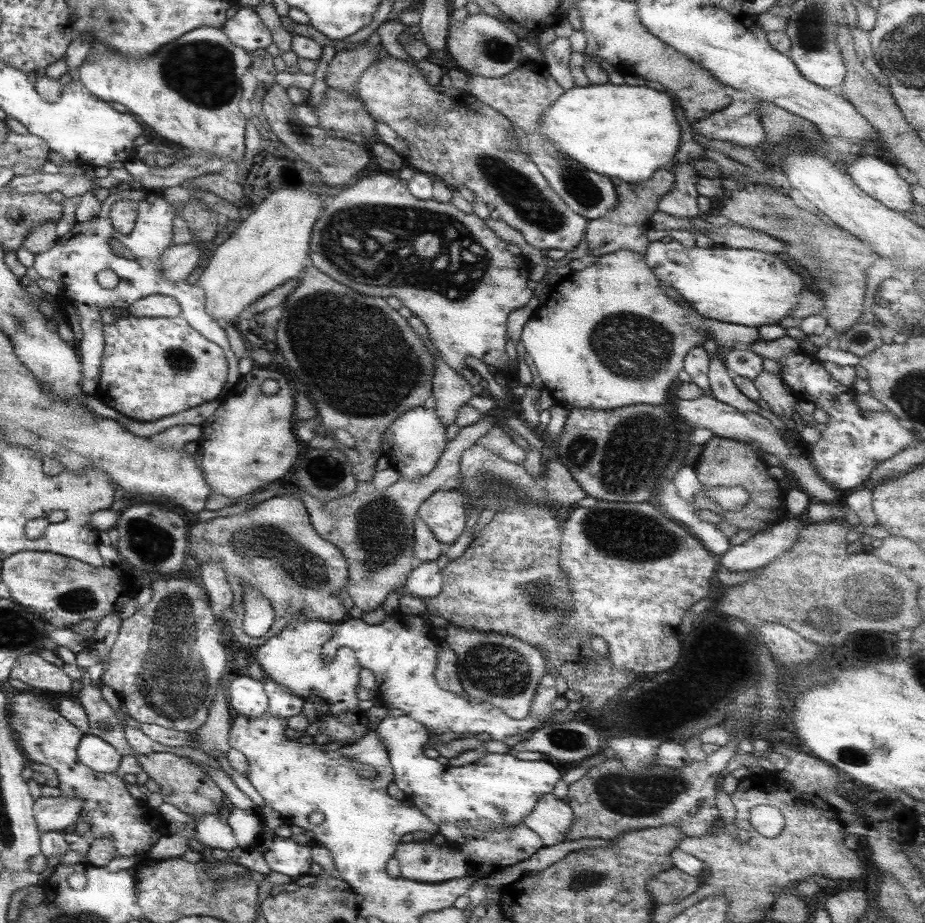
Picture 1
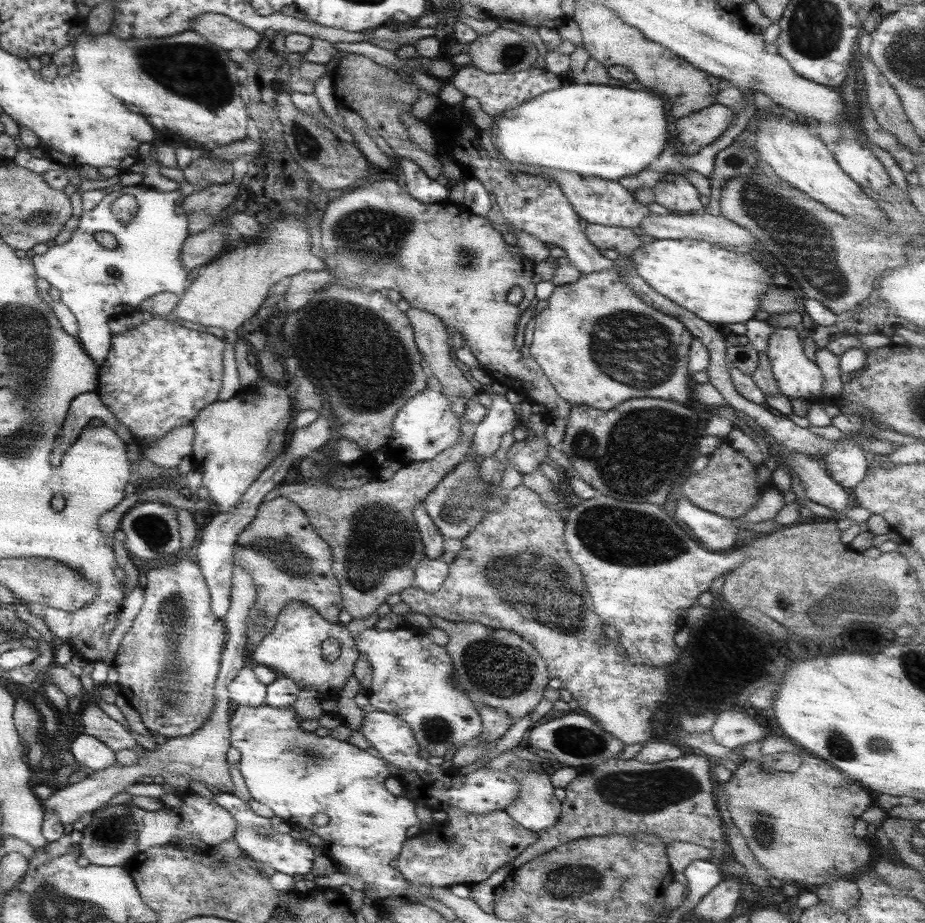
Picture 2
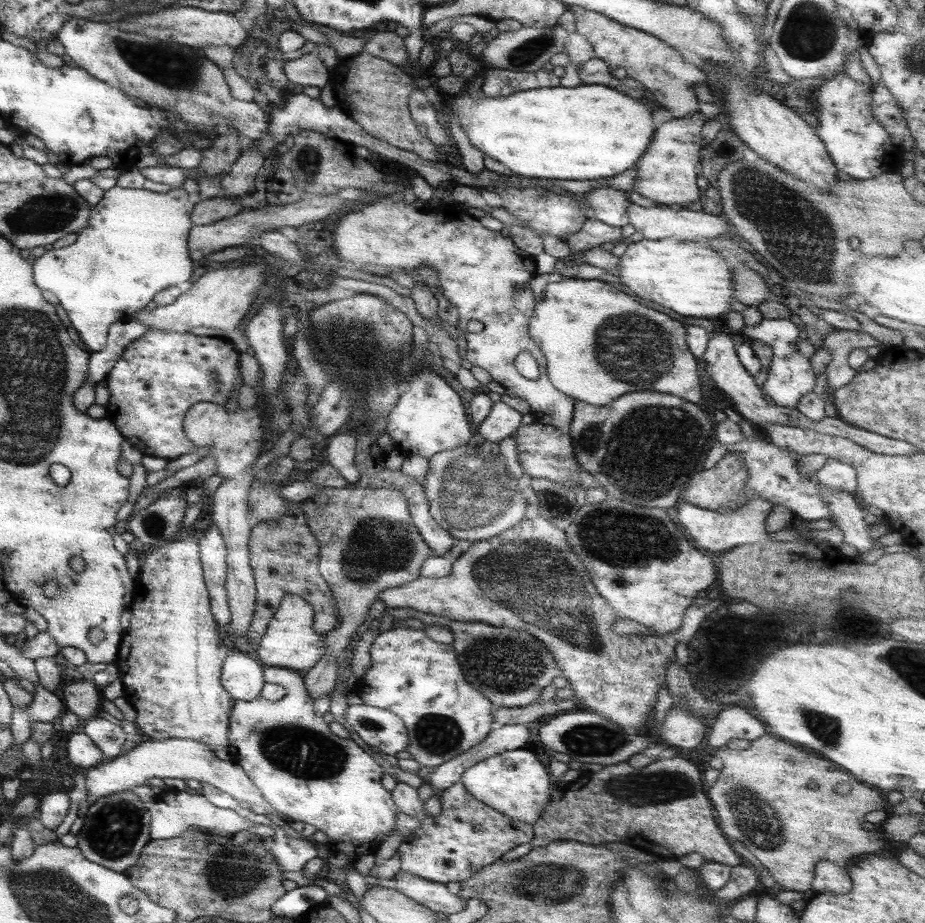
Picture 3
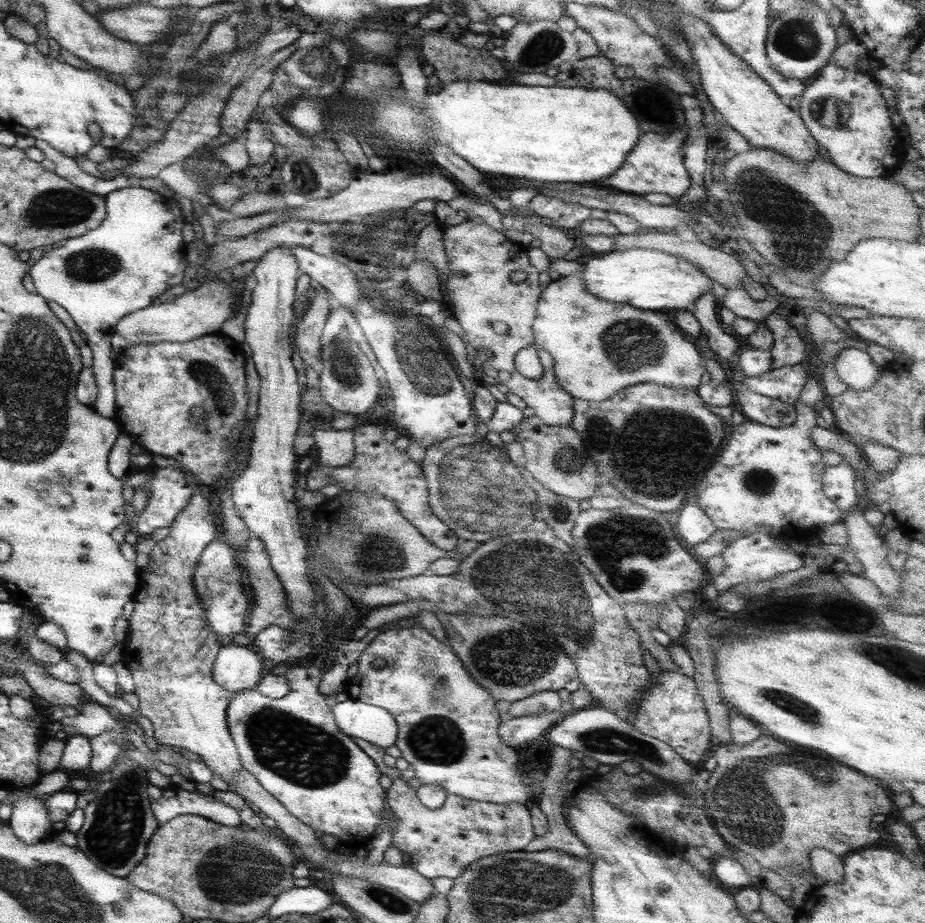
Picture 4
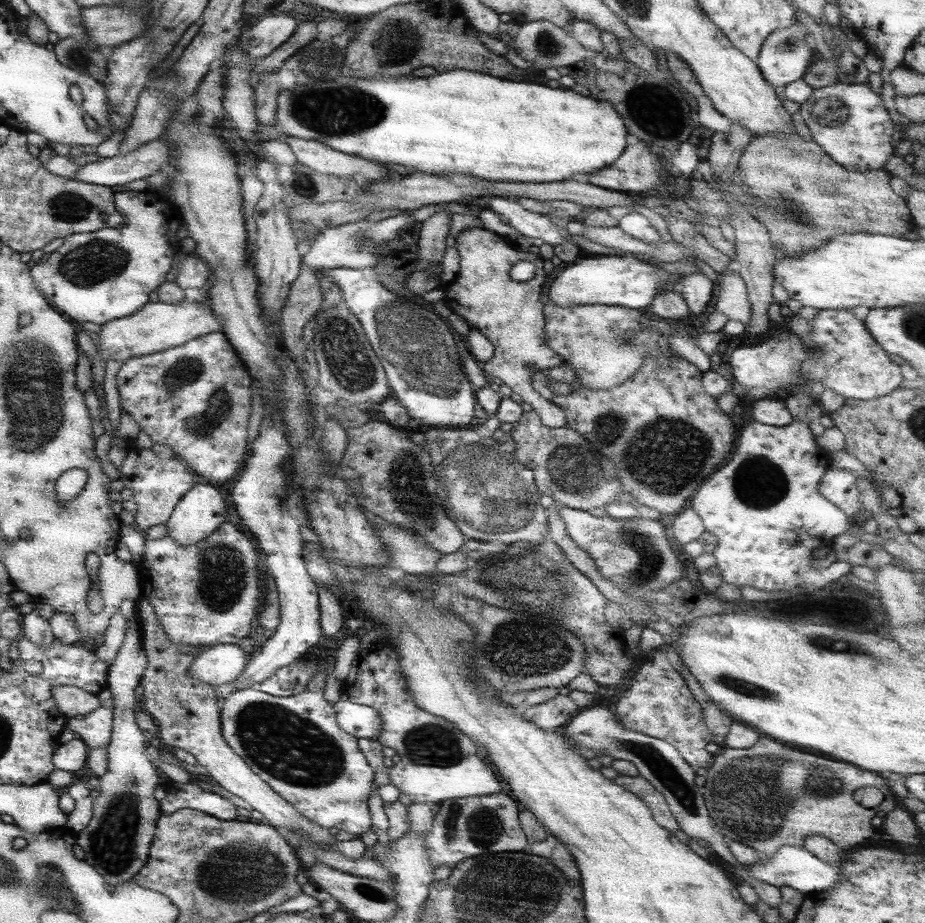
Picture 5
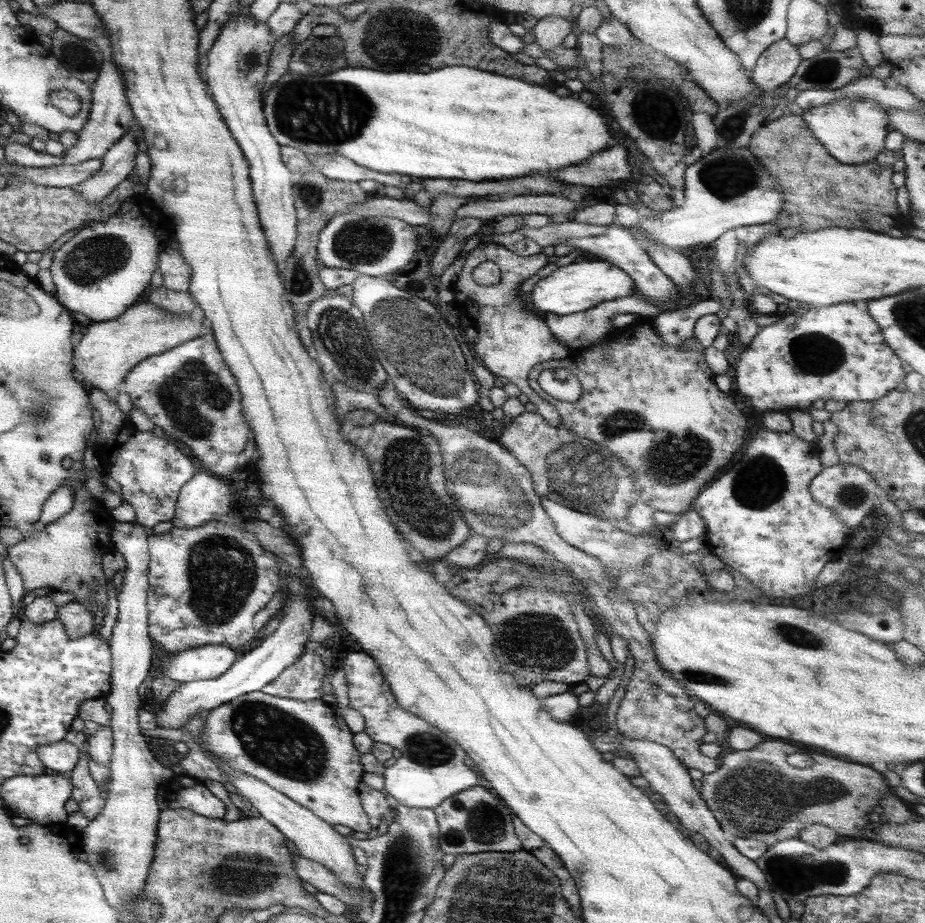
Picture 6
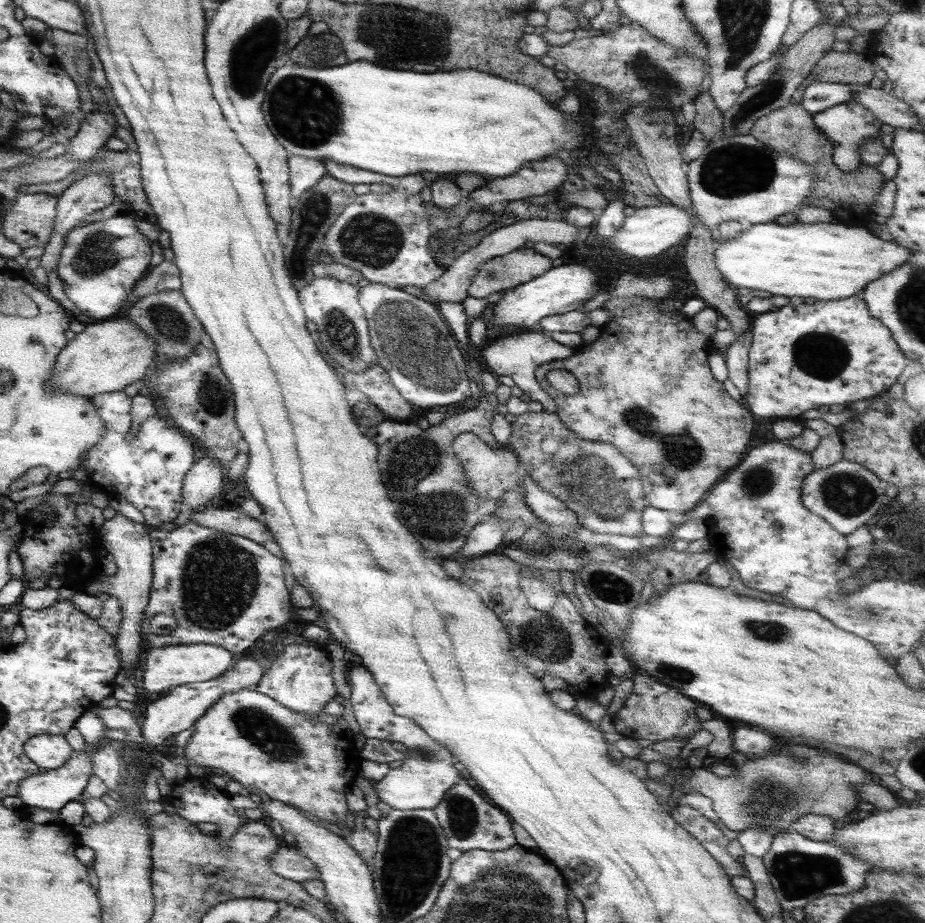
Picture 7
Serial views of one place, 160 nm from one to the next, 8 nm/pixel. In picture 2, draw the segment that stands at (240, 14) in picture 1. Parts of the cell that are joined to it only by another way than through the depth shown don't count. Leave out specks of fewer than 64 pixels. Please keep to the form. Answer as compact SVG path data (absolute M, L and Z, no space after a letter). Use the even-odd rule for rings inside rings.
M219 14L199 15L189 31L201 35L209 44L225 52L231 49L251 51L261 40L261 34Z

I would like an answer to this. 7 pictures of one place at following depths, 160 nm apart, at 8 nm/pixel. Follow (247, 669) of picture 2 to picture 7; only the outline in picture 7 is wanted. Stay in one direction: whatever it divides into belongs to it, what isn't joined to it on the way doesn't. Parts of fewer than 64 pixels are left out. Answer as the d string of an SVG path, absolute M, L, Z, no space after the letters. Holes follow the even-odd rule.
M181 644L166 645L161 648L150 648L143 658L143 688L147 694L157 694L161 690L169 691L171 687L176 687L185 683L198 683L209 679L214 679L227 670L227 666L231 664L231 653L224 648L213 646L210 644Z

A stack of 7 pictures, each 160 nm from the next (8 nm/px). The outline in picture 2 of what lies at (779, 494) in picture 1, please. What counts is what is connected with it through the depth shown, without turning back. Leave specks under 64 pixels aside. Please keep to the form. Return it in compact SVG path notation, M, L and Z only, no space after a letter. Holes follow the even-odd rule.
M721 443L707 457L705 468L694 475L687 476L686 482L681 484L681 496L701 510L712 512L717 516L740 518L753 507L759 492L766 486L755 483L753 464L750 464L747 458L733 449L730 444Z

